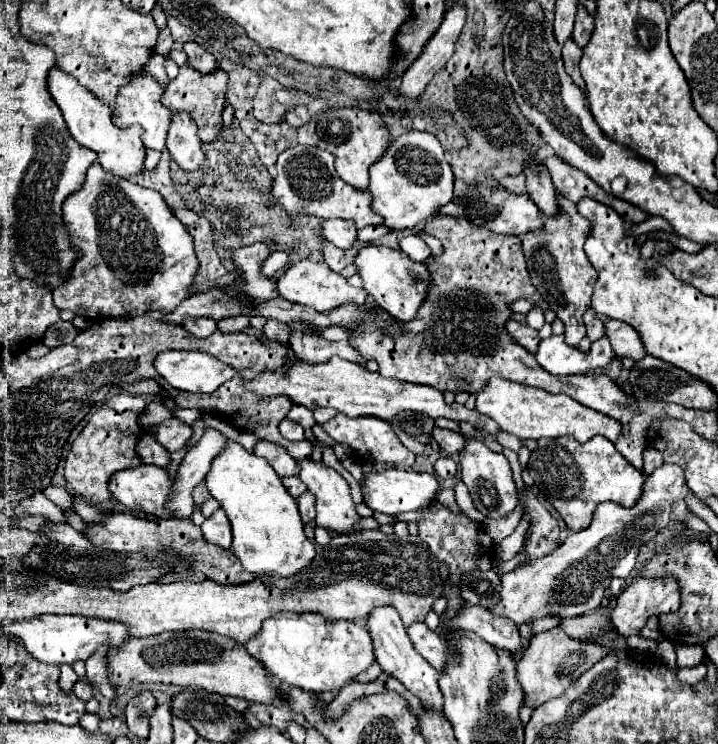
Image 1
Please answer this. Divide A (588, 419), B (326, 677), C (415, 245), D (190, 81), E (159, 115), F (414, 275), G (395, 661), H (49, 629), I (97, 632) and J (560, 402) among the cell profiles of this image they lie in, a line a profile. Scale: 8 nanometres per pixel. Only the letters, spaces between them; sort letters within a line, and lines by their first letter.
A J
B
C
D
E
F
G
H I

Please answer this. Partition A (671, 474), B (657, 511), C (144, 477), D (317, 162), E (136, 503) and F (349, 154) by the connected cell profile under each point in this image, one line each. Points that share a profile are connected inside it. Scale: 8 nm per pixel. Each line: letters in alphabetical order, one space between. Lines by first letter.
A B
C E
D
F

